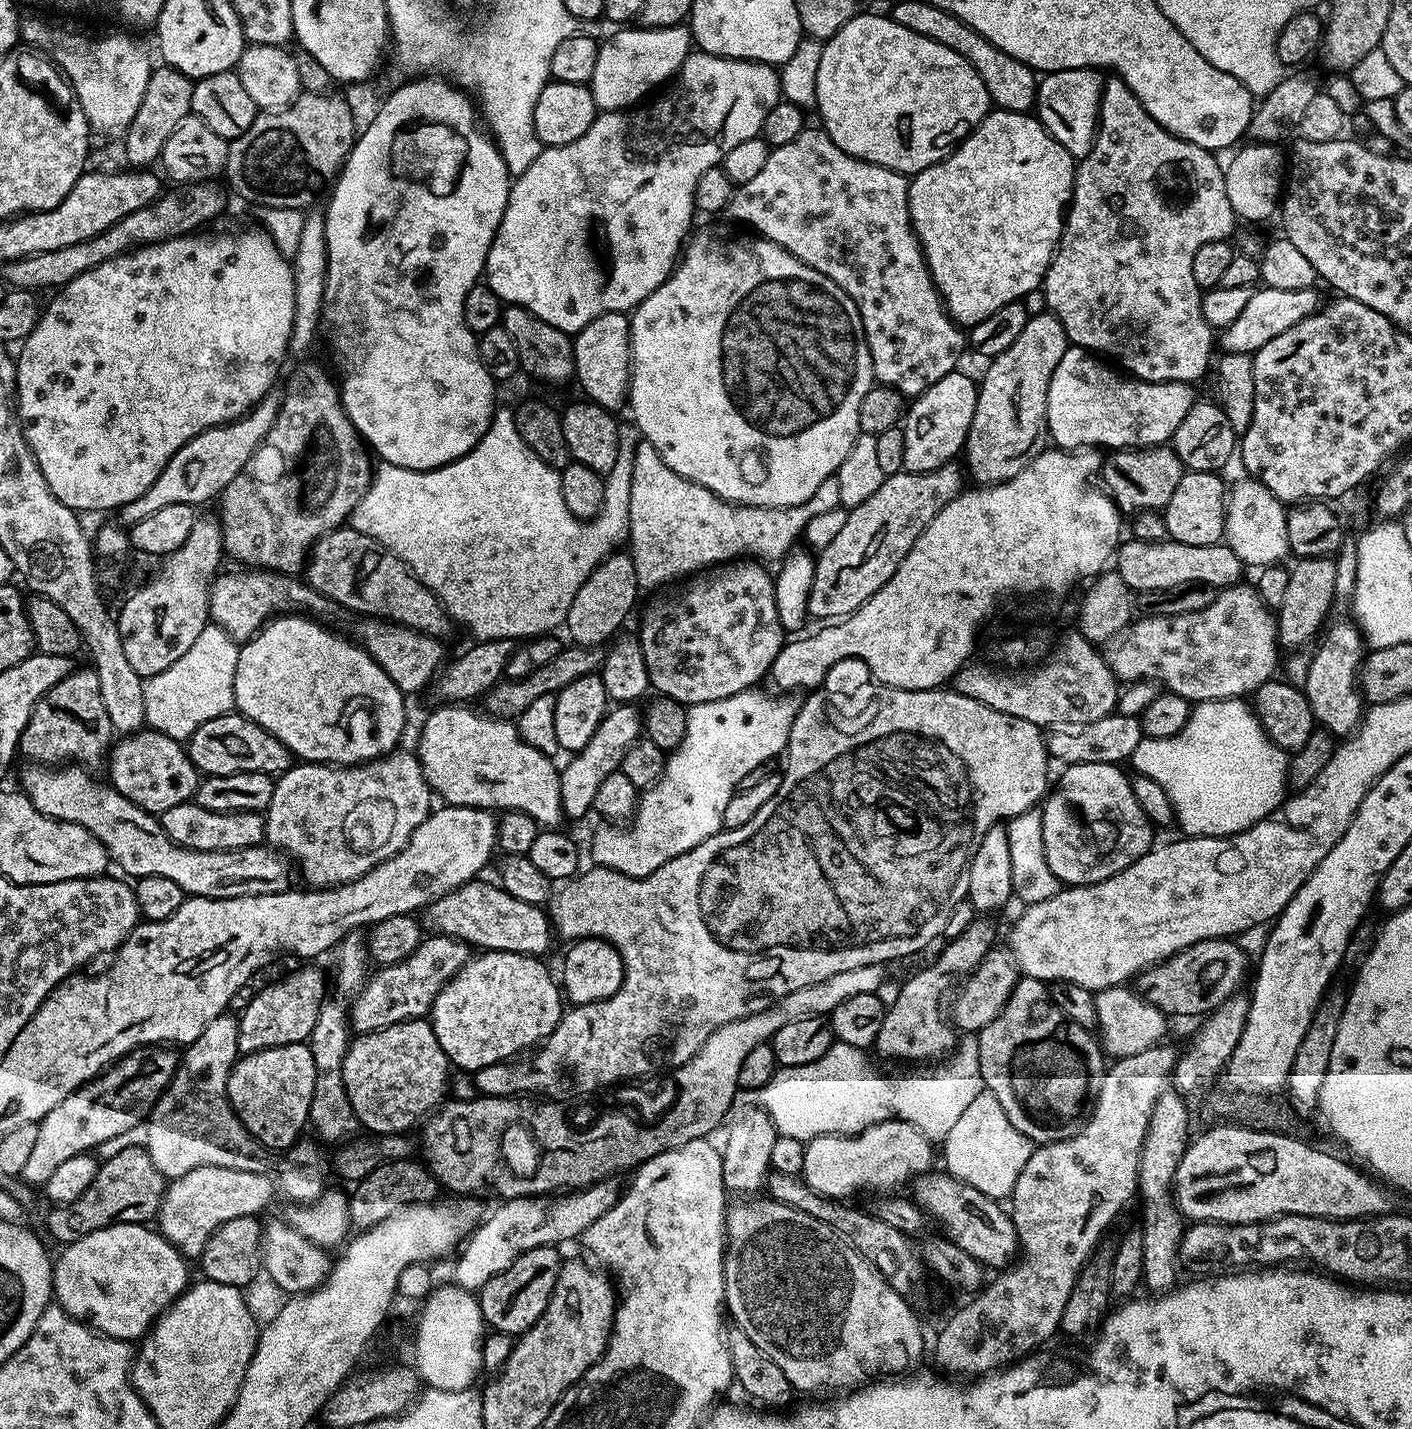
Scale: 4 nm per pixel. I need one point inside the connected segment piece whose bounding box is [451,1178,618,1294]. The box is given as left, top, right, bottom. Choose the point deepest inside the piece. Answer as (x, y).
(519, 1226)

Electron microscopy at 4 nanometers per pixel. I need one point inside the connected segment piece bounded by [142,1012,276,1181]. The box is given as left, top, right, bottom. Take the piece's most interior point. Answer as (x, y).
(193, 1124)

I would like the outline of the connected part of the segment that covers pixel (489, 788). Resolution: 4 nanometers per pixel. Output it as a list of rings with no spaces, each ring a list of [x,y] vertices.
[[[440,706],[435,710],[437,712],[432,712],[428,716],[428,721],[424,724],[424,729],[420,732],[420,748],[418,747],[418,755],[420,757],[420,765],[424,771],[424,777],[428,779],[428,787],[432,789],[433,793],[437,797],[440,796],[445,805],[451,806],[453,808],[482,808],[485,810],[503,810],[504,812],[521,812],[526,814],[529,818],[534,821],[538,826],[543,826],[545,829],[552,830],[557,827],[556,824],[559,820],[563,821],[565,819],[564,809],[560,807],[560,772],[558,768],[552,763],[554,763],[553,757],[542,754],[538,750],[534,750],[532,746],[526,743],[525,740],[520,736],[519,727],[511,719],[501,718],[498,716],[493,716],[491,714],[485,714],[483,711],[475,712],[475,707],[472,706]]]

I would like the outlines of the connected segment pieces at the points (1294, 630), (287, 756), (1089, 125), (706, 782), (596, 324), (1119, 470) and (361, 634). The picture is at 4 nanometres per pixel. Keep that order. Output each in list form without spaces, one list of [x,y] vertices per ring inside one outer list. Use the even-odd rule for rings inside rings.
[[[1300,558],[1295,562],[1297,564],[1291,565],[1288,574],[1290,583],[1286,586],[1286,594],[1282,598],[1282,606],[1278,609],[1276,621],[1279,643],[1283,647],[1285,644],[1286,647],[1292,648],[1288,650],[1303,649],[1300,648],[1303,644],[1310,643],[1312,639],[1315,641],[1329,619],[1328,611],[1331,613],[1334,608],[1335,559]]]
[[[236,710],[226,713],[225,716],[210,718],[210,722],[202,722],[202,726],[198,726],[198,730],[194,730],[194,734],[186,741],[186,751],[197,772],[205,777],[264,772],[275,778],[294,763],[294,757],[285,744],[278,742],[278,738],[274,738],[265,728],[258,726],[253,720],[247,720]]]
[[[1075,68],[1061,72],[1049,72],[1037,83],[1034,115],[1054,139],[1073,158],[1090,154],[1096,141],[1100,118],[1100,91],[1104,89],[1101,73],[1094,68]]]
[[[760,691],[739,692],[718,702],[694,704],[687,709],[686,734],[680,745],[667,753],[659,780],[639,797],[636,815],[627,826],[604,826],[608,828],[597,830],[592,840],[592,856],[599,867],[612,868],[627,876],[649,876],[658,866],[694,850],[699,843],[722,831],[726,805],[732,795],[749,777],[759,773],[767,760],[787,749],[790,726],[796,721],[798,704],[791,695],[767,696]]]
[[[611,312],[594,318],[585,328],[575,333],[572,341],[574,362],[576,363],[575,383],[580,383],[580,388],[585,392],[587,399],[604,408],[607,412],[615,413],[616,408],[624,408],[628,399],[628,385],[632,375],[632,329],[630,320],[625,313]]]
[[[1168,446],[1116,450],[1109,456],[1112,457],[1109,460],[1107,457],[1102,464],[1102,477],[1104,476],[1105,484],[1103,487],[1124,514],[1163,510],[1170,502],[1174,489],[1178,487],[1178,482],[1184,477],[1186,471],[1180,459],[1176,457],[1176,453]]]
[[[364,618],[361,621],[356,628],[355,639],[372,655],[374,662],[397,684],[401,692],[411,694],[422,691],[424,687],[425,691],[435,681],[445,663],[444,648],[439,644],[441,641],[437,637],[430,636],[426,632],[418,632],[415,628],[403,628],[401,624],[393,624],[383,618]]]

